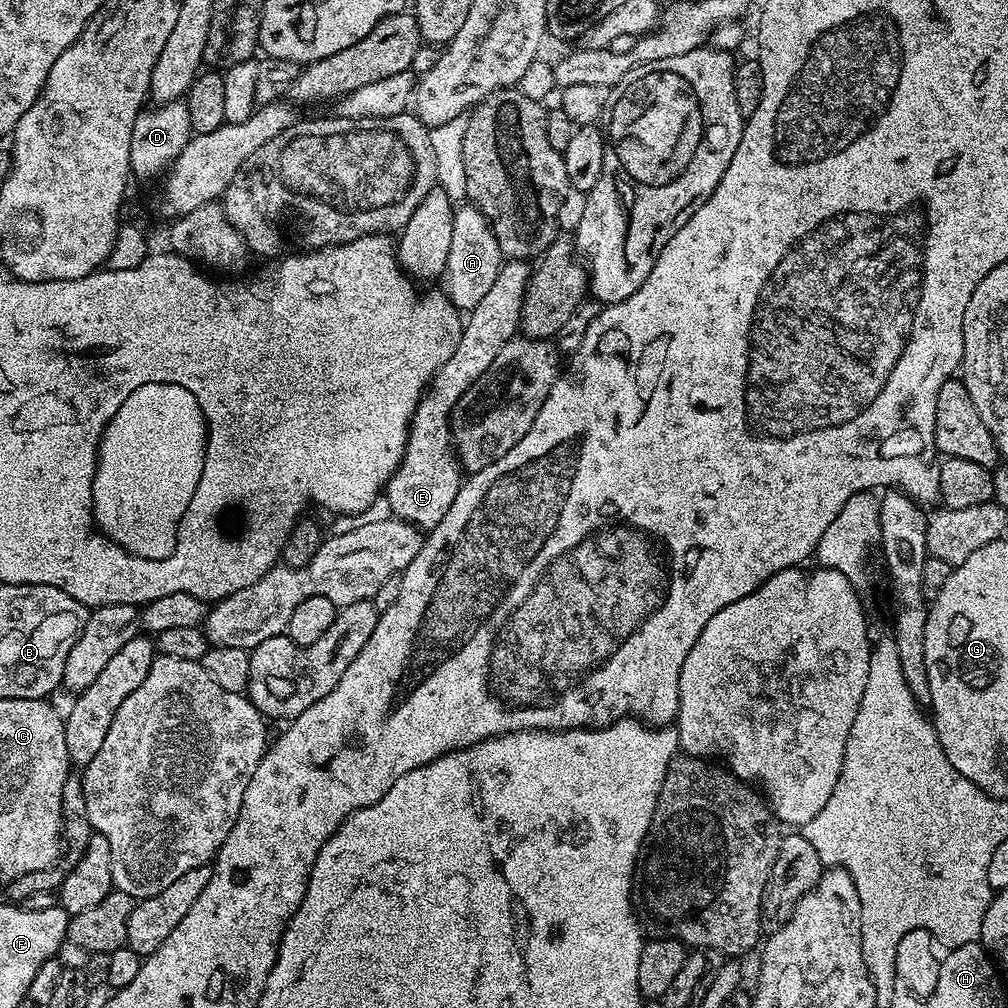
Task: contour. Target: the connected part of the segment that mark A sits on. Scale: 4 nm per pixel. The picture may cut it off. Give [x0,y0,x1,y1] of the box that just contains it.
[446,206,502,310]

